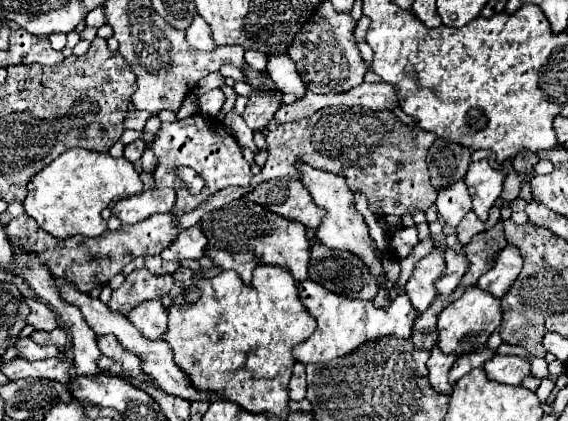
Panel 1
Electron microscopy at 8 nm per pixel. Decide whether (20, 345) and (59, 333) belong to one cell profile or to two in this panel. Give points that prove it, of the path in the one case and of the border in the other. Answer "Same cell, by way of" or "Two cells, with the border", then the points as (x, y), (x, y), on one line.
Two cells, with the border (31, 337), (31, 340), (33, 340), (35, 344), (53, 345), (63, 350)

